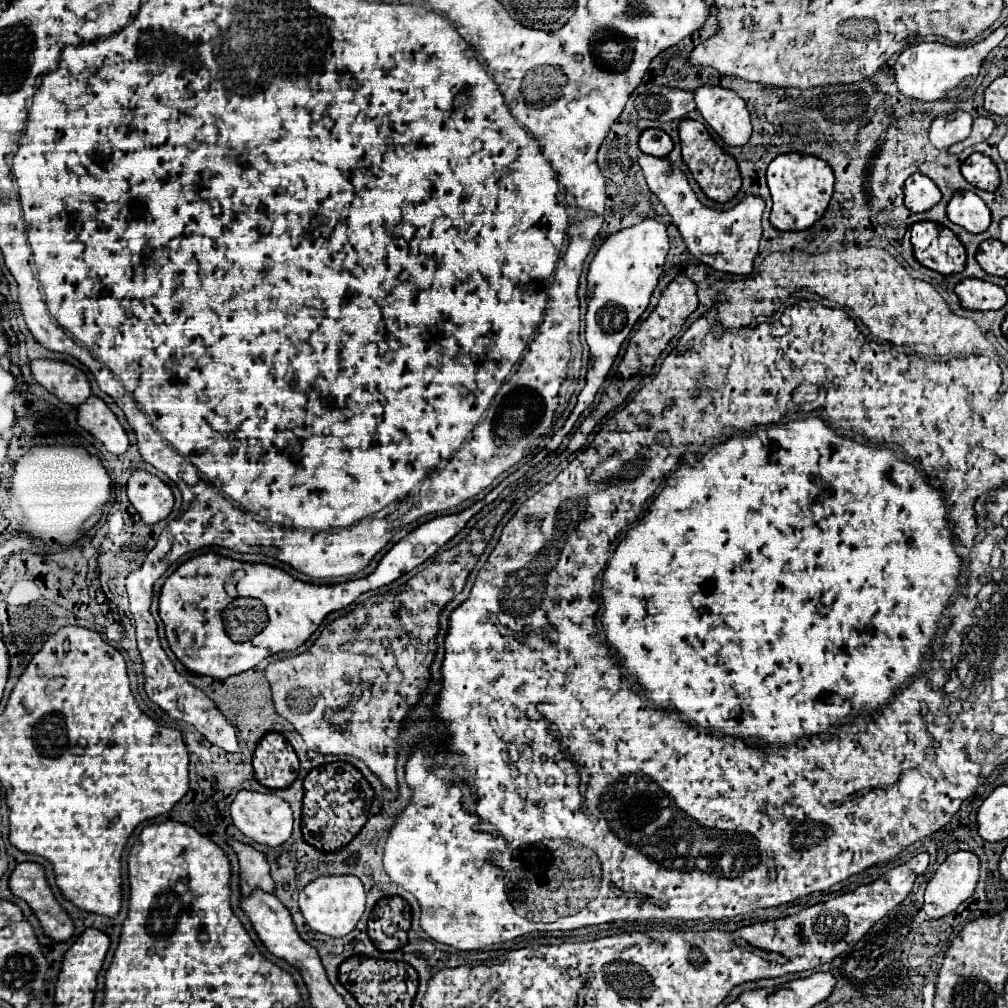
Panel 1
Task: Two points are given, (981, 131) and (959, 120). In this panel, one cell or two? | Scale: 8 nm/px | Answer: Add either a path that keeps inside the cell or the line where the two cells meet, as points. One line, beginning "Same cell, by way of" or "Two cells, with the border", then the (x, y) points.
Two cells, with the border (948, 149), (953, 144), (962, 142), (963, 140), (965, 140), (965, 138), (968, 138), (970, 136), (972, 130), (972, 123), (974, 120)

